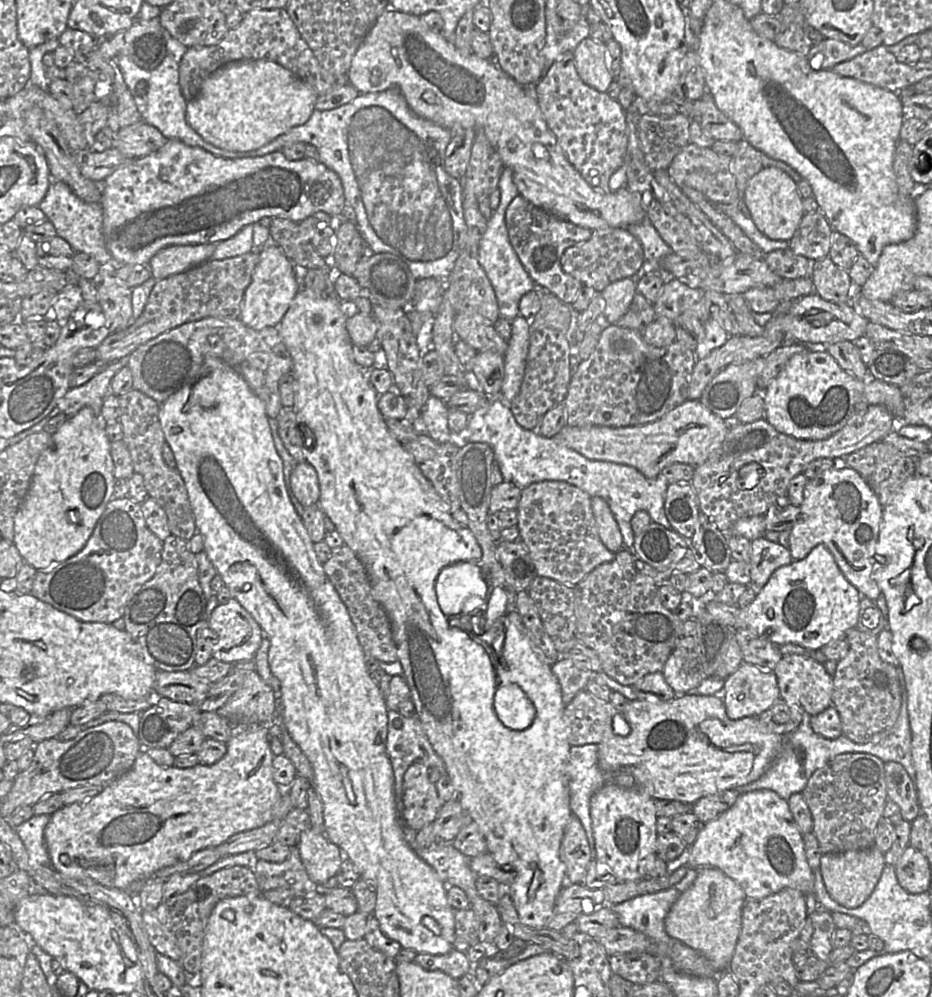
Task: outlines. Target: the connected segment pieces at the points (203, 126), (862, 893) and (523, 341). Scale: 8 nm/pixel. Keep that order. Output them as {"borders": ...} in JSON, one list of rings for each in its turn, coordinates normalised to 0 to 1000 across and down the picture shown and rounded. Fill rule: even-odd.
{"borders":[[[[249,61],[218,81],[212,95],[201,102],[200,120],[219,141],[245,151],[266,152],[328,123],[340,98],[334,85],[296,62]]],[[[939,848],[930,852],[885,856],[880,861],[880,875],[892,901],[911,912],[923,910],[937,896],[951,869],[948,856]]],[[[556,316],[548,322],[548,339],[541,354],[542,377],[539,385],[538,399],[549,403],[556,396],[565,365],[565,357],[571,334],[569,322]]]]}

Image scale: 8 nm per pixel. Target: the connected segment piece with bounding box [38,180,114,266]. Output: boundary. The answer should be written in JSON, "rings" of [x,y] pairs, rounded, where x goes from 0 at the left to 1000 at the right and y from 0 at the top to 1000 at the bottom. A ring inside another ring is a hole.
{"rings":[[[57,181],[41,208],[59,228],[60,236],[71,241],[80,253],[98,256],[107,267],[122,264],[109,232],[111,211],[107,204],[90,203],[71,185]]]}

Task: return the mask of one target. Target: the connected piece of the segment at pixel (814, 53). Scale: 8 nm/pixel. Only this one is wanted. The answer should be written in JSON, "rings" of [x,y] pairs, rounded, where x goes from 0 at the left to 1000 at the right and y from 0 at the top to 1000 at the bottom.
{"rings":[[[884,38],[878,44],[871,44],[869,51],[864,55],[872,70],[892,69],[895,65],[912,60],[929,52],[923,44],[911,45],[894,38]]]}

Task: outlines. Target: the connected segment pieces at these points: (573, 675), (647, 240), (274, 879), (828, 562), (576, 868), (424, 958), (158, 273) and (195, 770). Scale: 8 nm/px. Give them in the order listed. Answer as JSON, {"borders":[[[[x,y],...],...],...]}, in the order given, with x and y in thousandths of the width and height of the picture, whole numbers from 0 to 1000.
{"borders":[[[[601,659],[591,669],[591,672],[600,684],[605,707],[611,706],[622,692],[628,692],[632,683],[650,687],[657,693],[662,693],[671,698],[674,702],[685,701],[678,689],[665,686],[648,674],[621,671],[608,659]]],[[[692,219],[688,224],[674,227],[673,230],[686,241],[691,253],[690,265],[682,277],[677,279],[683,281],[694,274],[703,274],[710,277],[712,282],[723,280],[724,278],[708,266],[709,259],[723,252],[708,237],[697,221]]],[[[319,849],[311,850],[309,860],[302,866],[273,863],[269,871],[279,895],[297,891],[309,892],[318,900],[335,897],[343,892],[332,881]]],[[[878,546],[863,561],[851,562],[850,565],[832,572],[824,584],[817,591],[812,591],[810,601],[803,608],[793,610],[791,606],[780,607],[766,602],[762,596],[756,601],[756,610],[770,624],[785,630],[810,633],[834,648],[856,646],[866,651],[879,652],[906,640],[911,632],[920,628],[924,601],[925,597],[907,580],[891,552],[886,547]]],[[[615,815],[605,831],[601,860],[607,868],[607,886],[624,886],[634,864],[634,855],[628,832]]],[[[489,951],[479,957],[448,956],[444,965],[457,973],[473,973],[488,983],[496,979],[505,979],[509,969],[503,964],[500,955]]],[[[229,244],[178,248],[160,262],[163,278],[172,281],[210,268],[226,261],[231,249]]],[[[297,723],[290,728],[263,728],[260,732],[255,732],[242,745],[242,756],[227,767],[214,765],[204,770],[191,770],[188,768],[174,769],[152,751],[147,757],[143,768],[115,785],[106,796],[87,804],[70,807],[55,817],[47,831],[47,843],[55,869],[71,880],[78,882],[97,881],[109,889],[130,892],[139,895],[142,898],[147,898],[155,887],[171,872],[201,864],[207,856],[214,853],[233,850],[251,837],[278,830],[290,824],[293,821],[293,810],[299,802],[303,793],[306,791],[302,790],[293,780],[292,763],[294,757],[290,750],[290,738],[295,729],[297,729]]]]}

